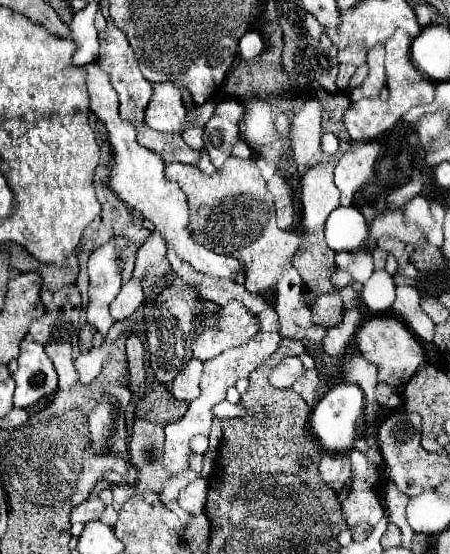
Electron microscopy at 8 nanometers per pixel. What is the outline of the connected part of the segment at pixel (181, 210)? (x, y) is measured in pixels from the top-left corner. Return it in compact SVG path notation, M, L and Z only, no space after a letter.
M97 62L85 64L83 70L87 70L87 88L89 88L89 108L93 110L93 114L105 122L107 132L109 132L109 144L113 148L113 166L111 166L111 178L109 178L109 188L129 206L141 210L145 218L149 218L155 228L161 232L161 236L165 238L165 244L171 246L175 250L175 254L189 262L197 272L209 274L209 276L217 276L223 280L233 280L233 282L241 282L243 280L243 268L241 262L229 254L215 254L197 242L197 238L193 238L193 232L189 228L189 206L187 206L187 198L183 194L183 190L165 178L165 164L161 160L161 156L149 152L147 148L139 146L139 142L135 140L137 132L135 126L127 124L121 120L119 116L119 98L117 92L113 90L113 86L109 84L109 74L105 70L101 70L101 66Z

